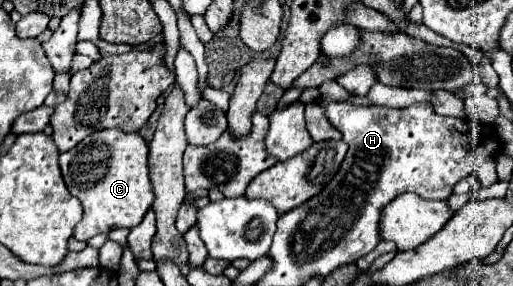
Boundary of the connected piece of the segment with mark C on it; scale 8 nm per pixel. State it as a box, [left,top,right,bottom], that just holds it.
[59,129,155,241]

